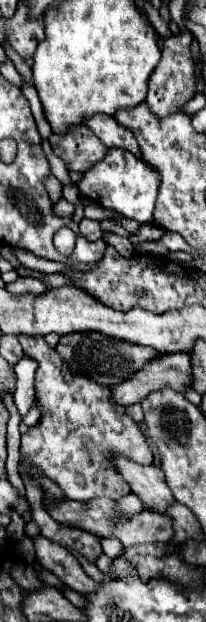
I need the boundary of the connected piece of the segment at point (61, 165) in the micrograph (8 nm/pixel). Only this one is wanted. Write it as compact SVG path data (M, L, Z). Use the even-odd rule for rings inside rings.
M41 140L42 149L50 163L52 175L54 175L63 185L78 186L76 182L72 182L69 177L69 171L64 161L53 153L52 147L48 140Z

